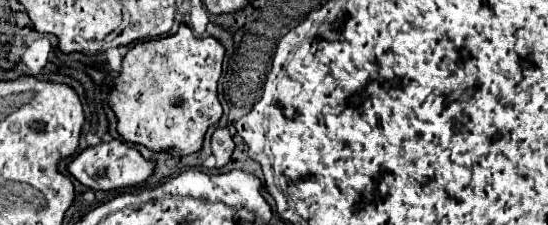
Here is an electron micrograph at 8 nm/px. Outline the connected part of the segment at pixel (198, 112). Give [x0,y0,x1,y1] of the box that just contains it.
[109,24,225,156]

